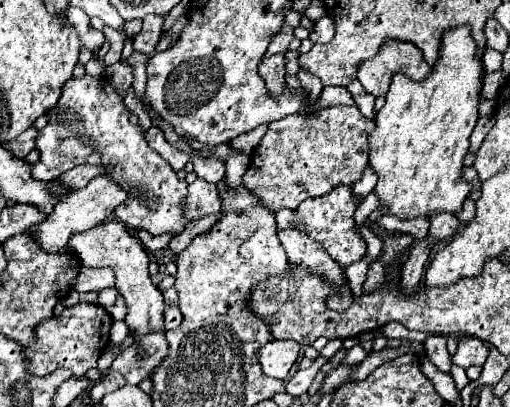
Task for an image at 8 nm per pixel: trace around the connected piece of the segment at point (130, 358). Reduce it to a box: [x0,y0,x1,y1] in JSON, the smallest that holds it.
[113,332,169,386]

